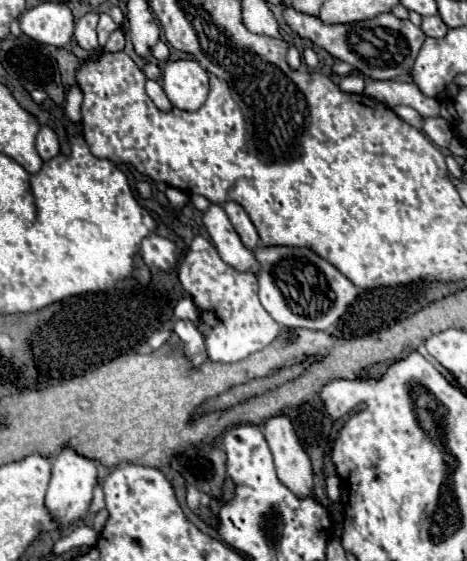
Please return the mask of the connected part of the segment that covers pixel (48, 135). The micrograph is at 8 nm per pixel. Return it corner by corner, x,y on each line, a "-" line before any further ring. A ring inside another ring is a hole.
43,126
35,138
35,146
37,146
37,152
41,156
41,160
51,160
59,154
59,142
57,142
57,136
51,128

